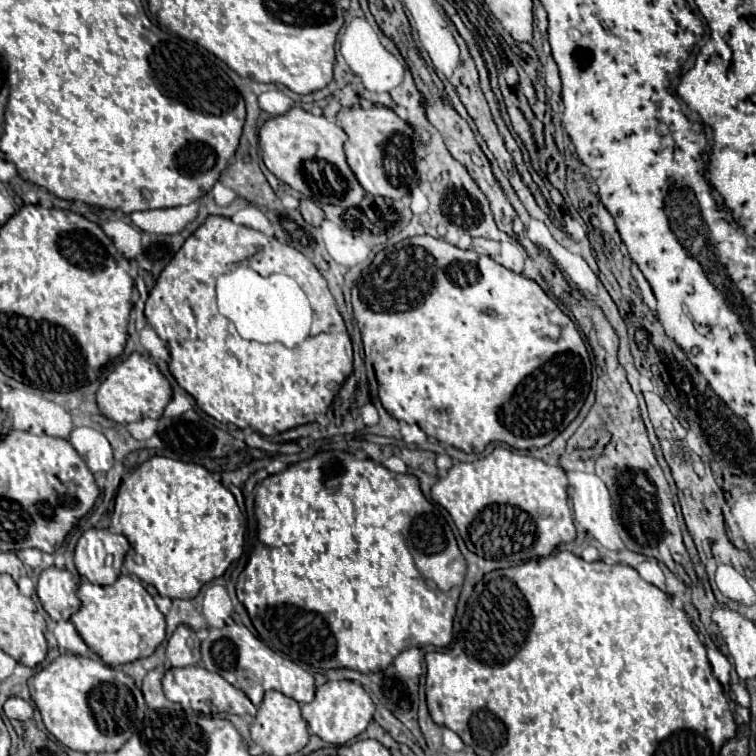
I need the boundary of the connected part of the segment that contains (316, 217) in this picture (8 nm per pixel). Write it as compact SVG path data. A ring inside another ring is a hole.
M301 198L301 206L299 206L299 212L303 214L303 218L313 224L313 226L319 226L325 218L323 210L319 208L319 204L315 204L311 198Z

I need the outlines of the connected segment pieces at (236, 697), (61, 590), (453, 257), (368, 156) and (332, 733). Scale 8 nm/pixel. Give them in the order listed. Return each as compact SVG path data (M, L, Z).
M203 666L169 668L165 672L165 678L163 678L163 692L171 702L179 702L185 710L195 710L195 712L201 712L205 716L223 714L223 712L239 714L239 716L243 716L243 714L255 716L255 712L257 712L257 708L251 704L251 700L241 690L233 688L223 676L209 672Z
M51 566L41 572L37 596L53 620L69 620L81 608L76 594L79 583L79 574L74 575L63 567Z
M427 234L415 236L405 240L403 244L397 244L395 250L383 250L375 256L373 264L363 272L361 288L356 285L352 288L351 302L355 320L361 330L367 381L370 382L370 375L376 376L379 385L378 398L383 408L393 418L407 424L419 424L427 436L461 448L467 454L481 454L489 442L503 442L517 450L543 448L575 420L589 394L591 362L575 322L543 292L543 288L535 280L503 268L489 256L479 256L473 250L459 250L449 242L431 238Z
M361 106L345 108L337 114L337 124L347 134L347 164L355 172L359 184L373 196L383 196L391 200L407 196L411 186L419 180L415 172L411 126L385 106L373 106L369 110L363 110Z
M348 669L322 670L321 672L327 677L327 682L317 688L313 702L301 706L301 714L307 720L311 732L317 734L327 744L337 744L337 746L351 742L353 738L363 734L375 712L375 704L369 698L369 694L363 690L361 684L346 678L345 670Z

